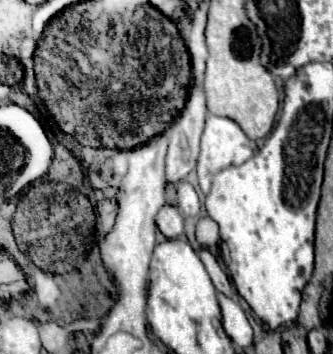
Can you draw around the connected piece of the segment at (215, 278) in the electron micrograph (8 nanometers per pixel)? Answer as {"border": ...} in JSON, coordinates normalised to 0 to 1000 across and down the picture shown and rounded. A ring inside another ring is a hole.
{"border":[[[619,706],[601,712],[601,734],[613,740],[613,751],[619,751],[619,763],[625,763],[625,774],[631,774],[631,785],[643,797],[643,808],[649,808],[649,819],[667,825],[685,842],[703,842],[709,836],[709,819],[697,814],[697,797],[685,785],[685,774],[661,757],[655,734],[631,712],[619,712]]]}

